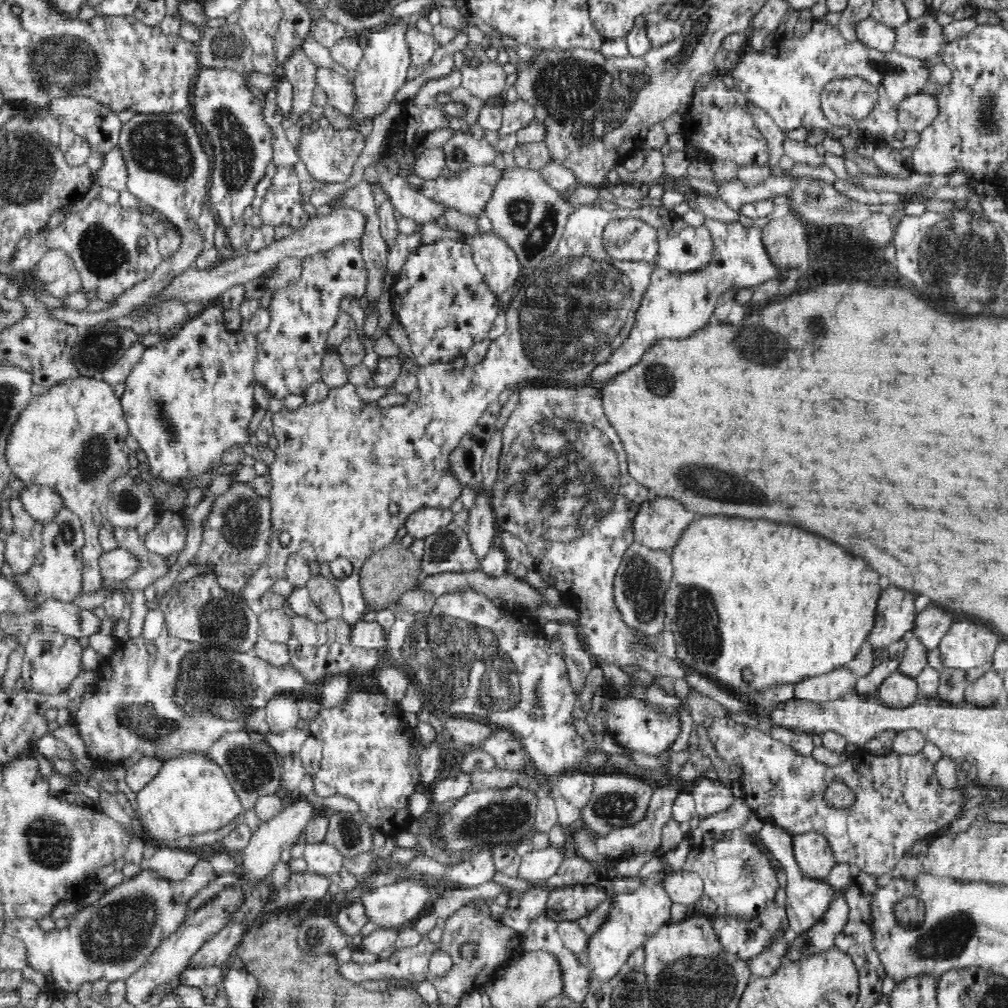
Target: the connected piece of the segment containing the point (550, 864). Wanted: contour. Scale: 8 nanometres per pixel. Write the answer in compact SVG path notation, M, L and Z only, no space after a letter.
M551 845L543 849L527 851L521 857L518 878L526 880L530 887L542 884L547 878L556 874L565 857L563 847L555 848Z

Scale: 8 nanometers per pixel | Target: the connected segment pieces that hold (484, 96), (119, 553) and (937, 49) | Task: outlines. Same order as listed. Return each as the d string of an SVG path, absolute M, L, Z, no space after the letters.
M465 61L461 75L463 88L484 101L496 99L501 92L508 89L506 87L508 76L504 73L502 65L496 62L476 64Z
M117 547L111 552L104 553L99 559L101 576L113 582L114 585L123 585L130 576L138 573L140 562L142 560L130 550Z
M930 9L923 16L900 26L896 39L896 52L922 59L941 57L950 44L950 41L946 41L944 27L938 25Z

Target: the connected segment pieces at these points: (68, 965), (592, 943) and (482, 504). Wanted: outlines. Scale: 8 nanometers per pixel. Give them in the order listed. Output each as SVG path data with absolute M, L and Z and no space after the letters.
M206 859L198 860L190 874L180 882L168 882L160 879L154 871L142 871L138 876L124 879L119 885L112 887L93 905L88 905L76 912L66 927L50 932L44 932L38 926L38 920L26 917L9 920L4 917L4 935L18 937L26 951L26 964L34 970L42 972L47 984L45 992L52 996L56 988L62 988L64 993L74 993L82 982L106 980L113 983L118 980L126 981L140 967L143 967L149 956L161 946L168 936L181 925L186 917L188 902L202 888L208 886L210 880L215 880L217 873Z
M646 880L633 893L610 893L611 902L604 924L589 937L586 964L592 976L600 981L617 976L627 958L650 938L661 926L670 924L670 906L673 903L664 885Z
M482 490L477 492L474 505L469 509L465 534L479 562L482 562L490 554L490 549L496 546L498 527L495 523L491 498Z

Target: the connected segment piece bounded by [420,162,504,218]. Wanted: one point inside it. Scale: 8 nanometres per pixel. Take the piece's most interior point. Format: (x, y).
(469, 192)

